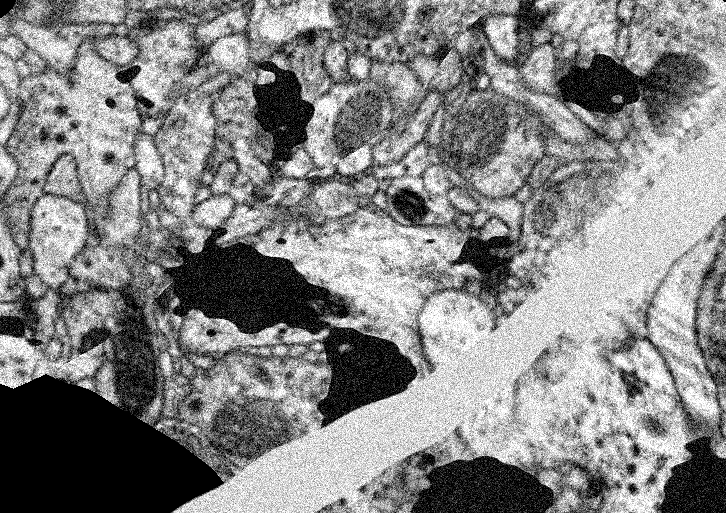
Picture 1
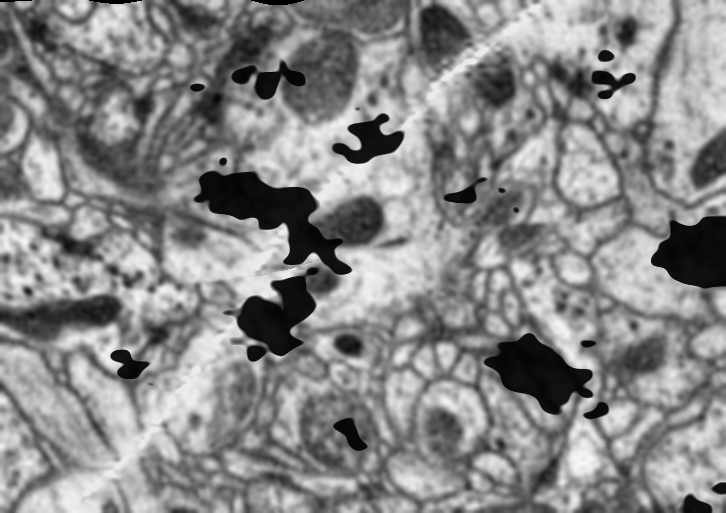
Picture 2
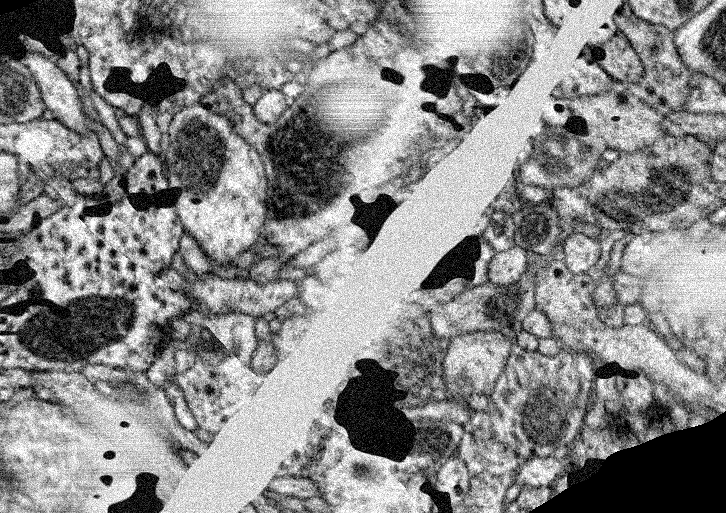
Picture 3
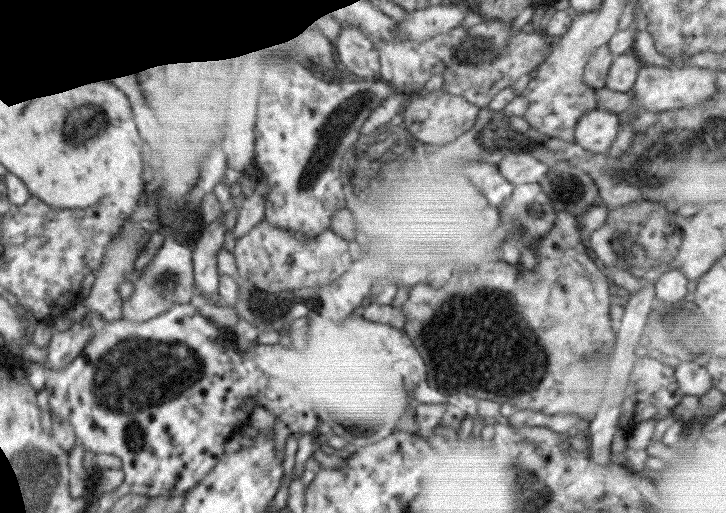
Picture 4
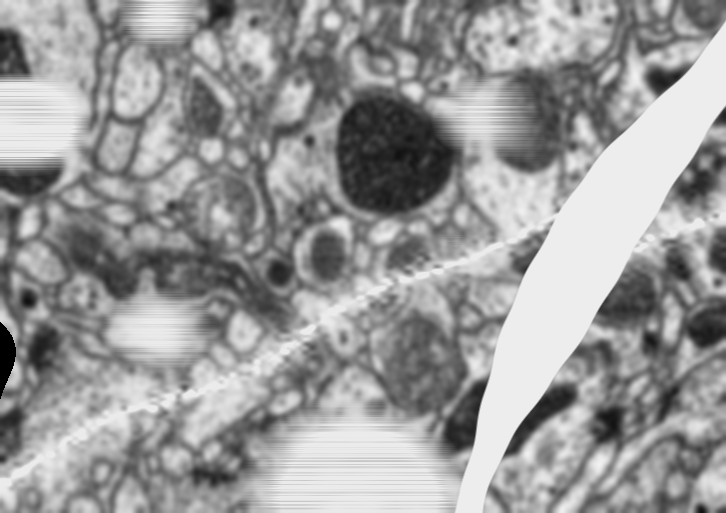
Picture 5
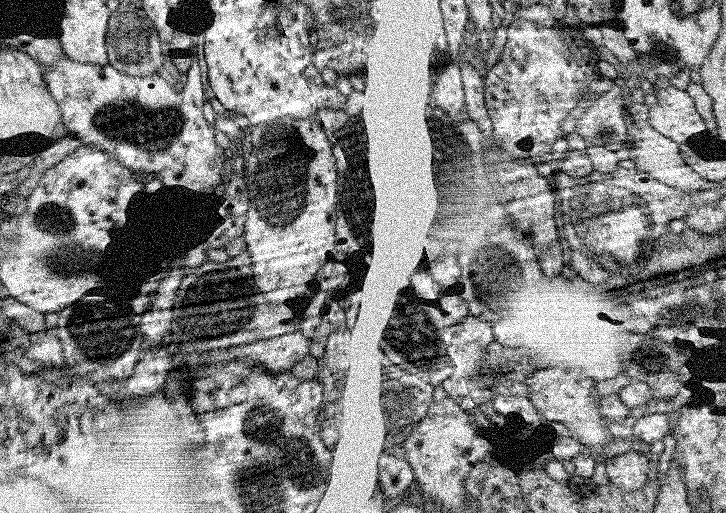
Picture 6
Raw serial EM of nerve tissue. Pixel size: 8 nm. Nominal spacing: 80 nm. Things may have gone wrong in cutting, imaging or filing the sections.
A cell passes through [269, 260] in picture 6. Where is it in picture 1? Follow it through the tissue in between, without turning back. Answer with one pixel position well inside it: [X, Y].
[460, 331]

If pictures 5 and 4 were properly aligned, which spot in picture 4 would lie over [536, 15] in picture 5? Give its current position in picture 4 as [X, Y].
[382, 501]

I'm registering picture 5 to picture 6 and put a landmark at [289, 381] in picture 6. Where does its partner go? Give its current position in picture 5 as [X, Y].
[481, 324]

